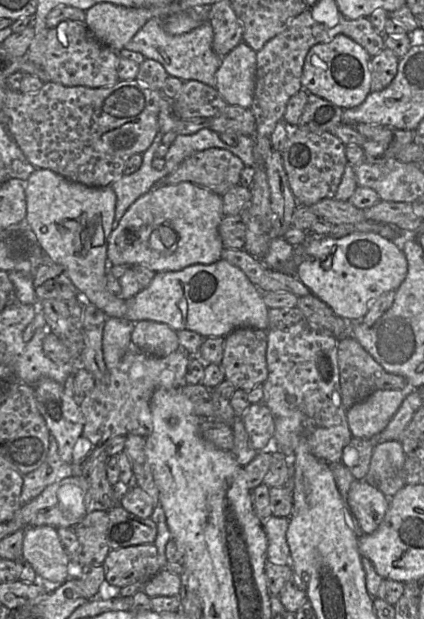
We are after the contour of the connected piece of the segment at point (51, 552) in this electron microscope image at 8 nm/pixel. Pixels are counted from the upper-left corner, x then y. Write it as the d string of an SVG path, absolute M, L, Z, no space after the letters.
M43 525L25 527L24 531L22 556L36 572L36 580L32 584L42 586L50 593L67 579L78 579L57 528Z

